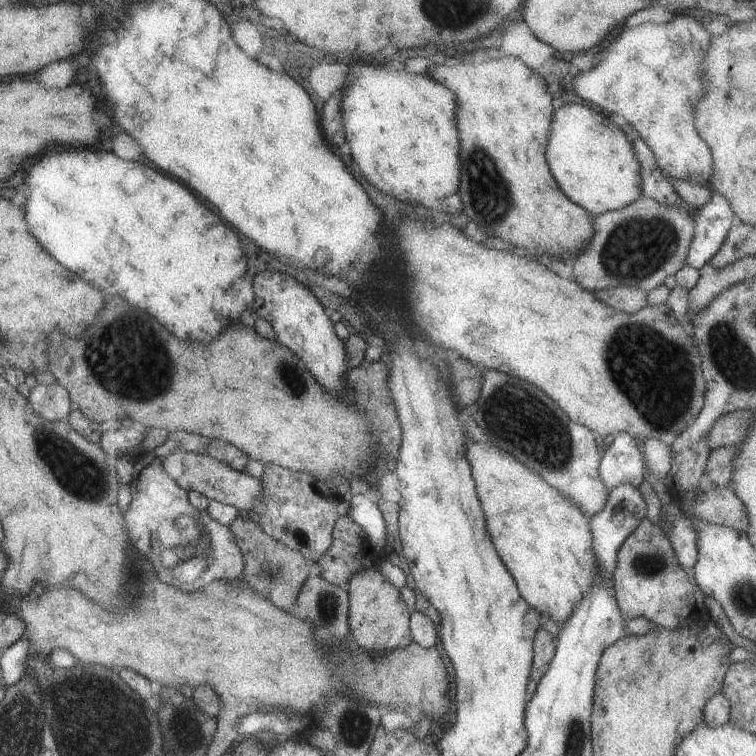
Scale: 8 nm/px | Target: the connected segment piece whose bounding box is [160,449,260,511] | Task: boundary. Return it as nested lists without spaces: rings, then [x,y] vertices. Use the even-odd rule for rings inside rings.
[[[171,451],[160,461],[161,469],[183,491],[194,491],[209,501],[218,501],[223,505],[233,506],[240,510],[259,510],[260,485],[258,480],[248,476],[243,471],[237,471],[220,461],[210,458],[207,454],[192,451]]]

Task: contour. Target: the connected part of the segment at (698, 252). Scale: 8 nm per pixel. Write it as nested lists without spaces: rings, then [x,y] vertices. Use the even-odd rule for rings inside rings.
[[[712,191],[709,202],[690,212],[693,220],[693,237],[686,255],[686,265],[701,269],[715,257],[727,235],[736,223],[729,204]]]

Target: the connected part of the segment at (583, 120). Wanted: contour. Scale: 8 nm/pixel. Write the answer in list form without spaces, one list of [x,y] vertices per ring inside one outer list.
[[[563,104],[552,112],[544,158],[563,195],[591,218],[624,208],[642,196],[638,163],[627,136],[609,118],[581,104]]]

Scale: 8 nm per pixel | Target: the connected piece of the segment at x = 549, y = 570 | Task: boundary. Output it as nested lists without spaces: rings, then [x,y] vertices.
[[[468,437],[465,448],[464,456],[471,466],[471,477],[475,480],[477,498],[483,508],[487,534],[501,562],[513,576],[521,598],[543,618],[551,618],[557,624],[565,621],[582,595],[586,594],[590,585],[598,579],[596,565],[590,552],[590,529],[587,518],[569,497],[566,498],[546,484],[537,472],[515,460],[511,454],[491,444],[483,446],[481,442],[475,442]]]

